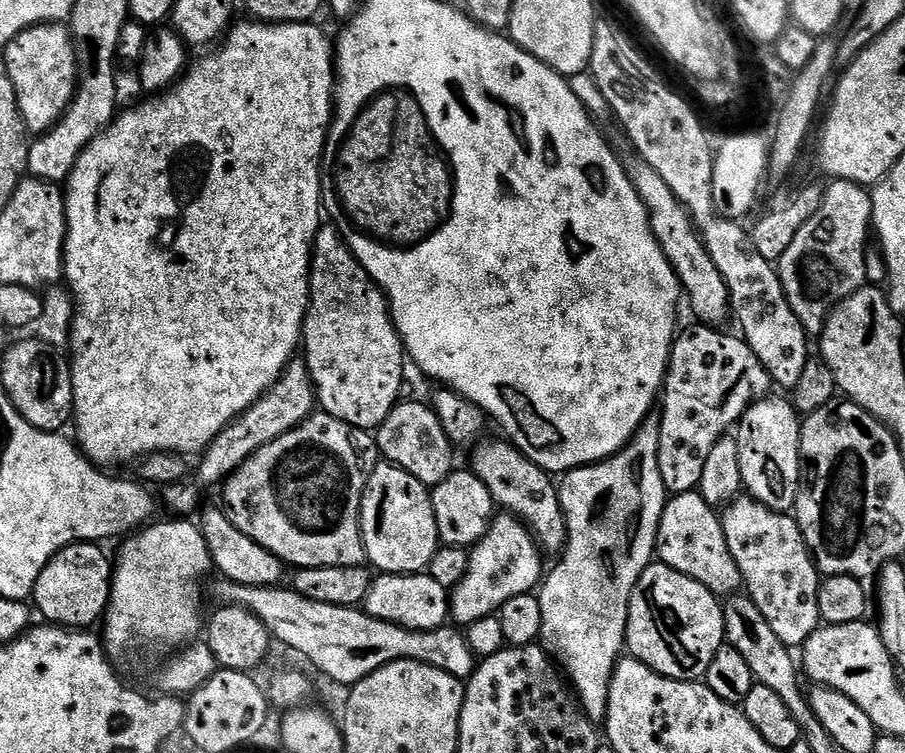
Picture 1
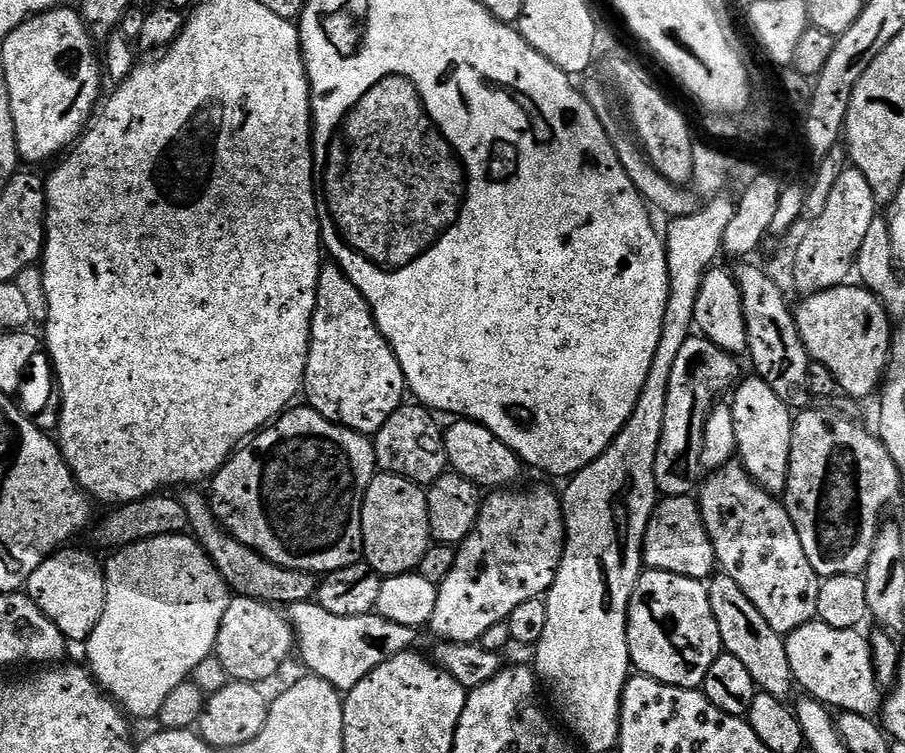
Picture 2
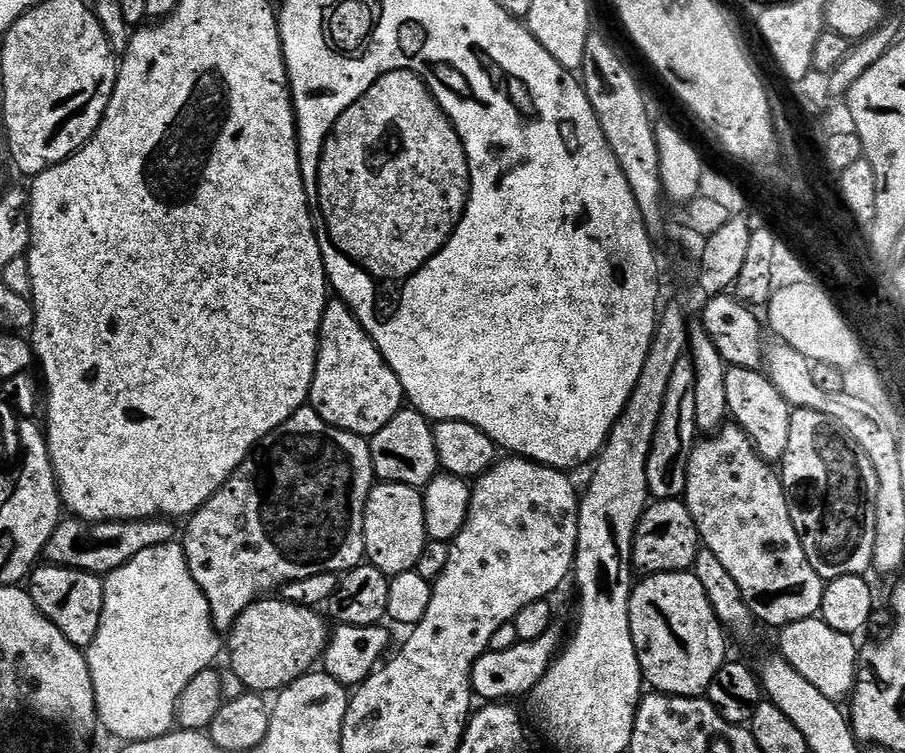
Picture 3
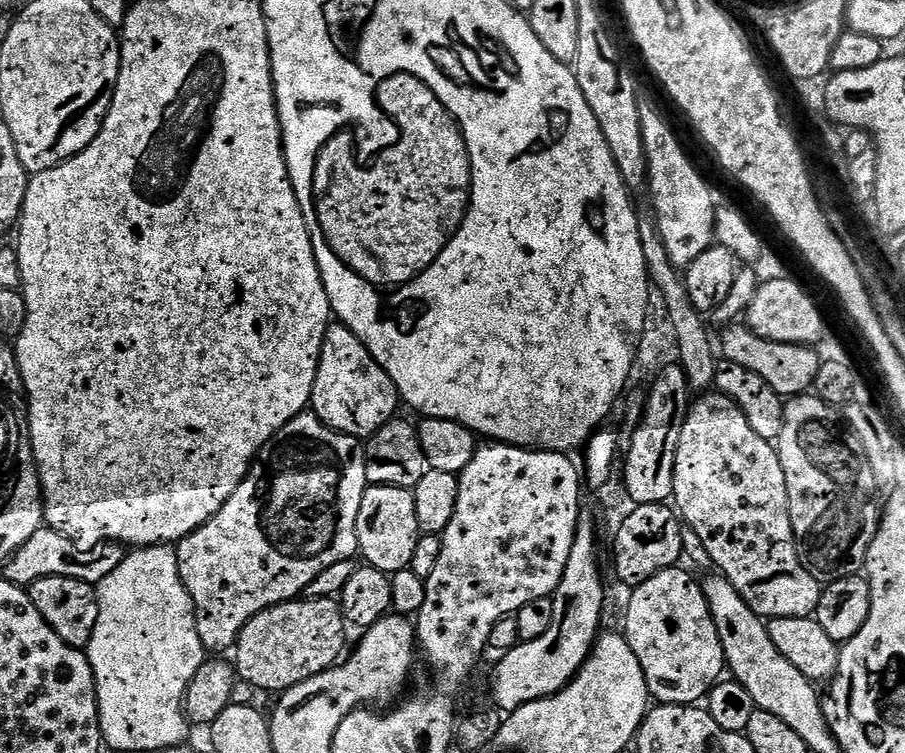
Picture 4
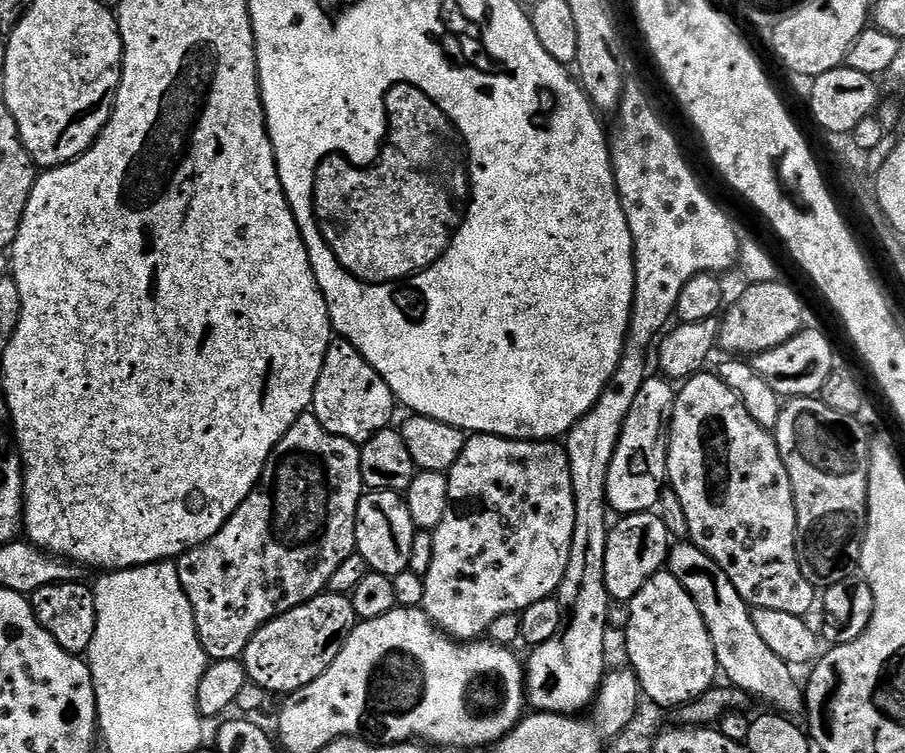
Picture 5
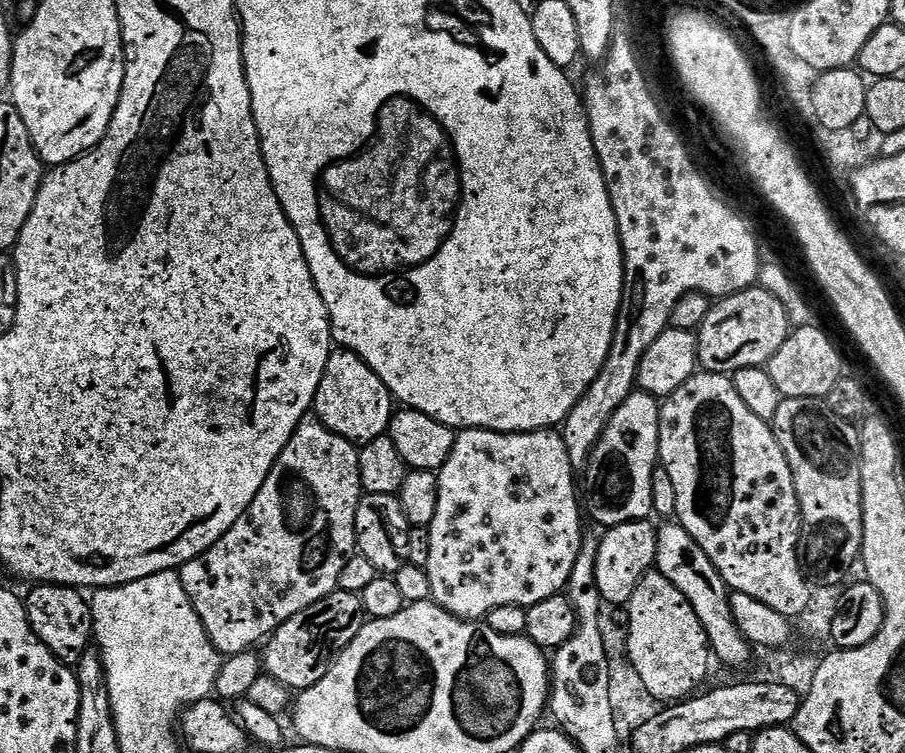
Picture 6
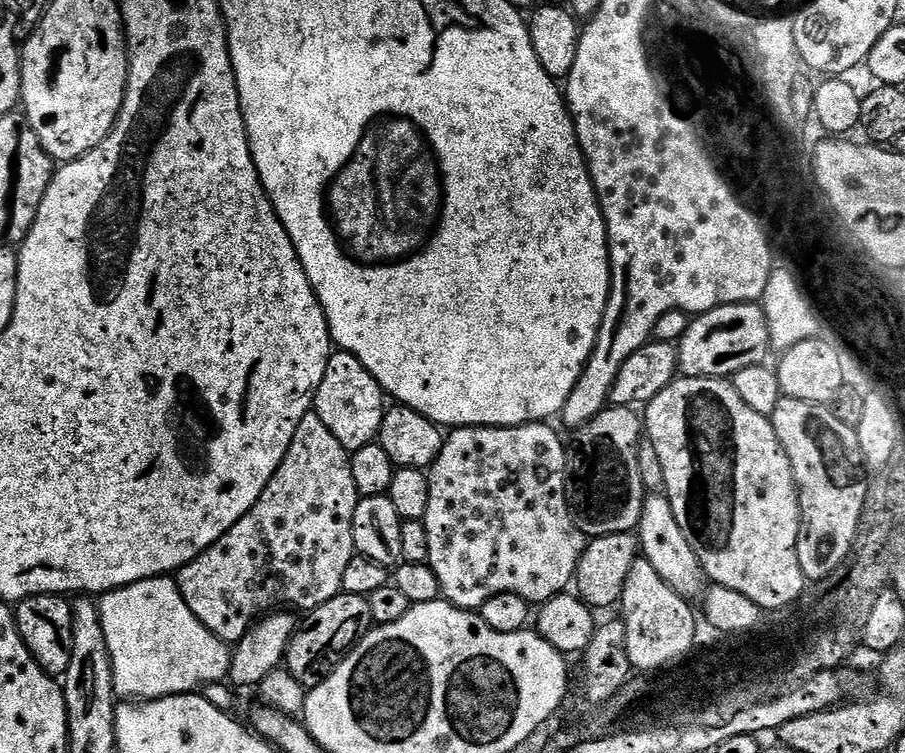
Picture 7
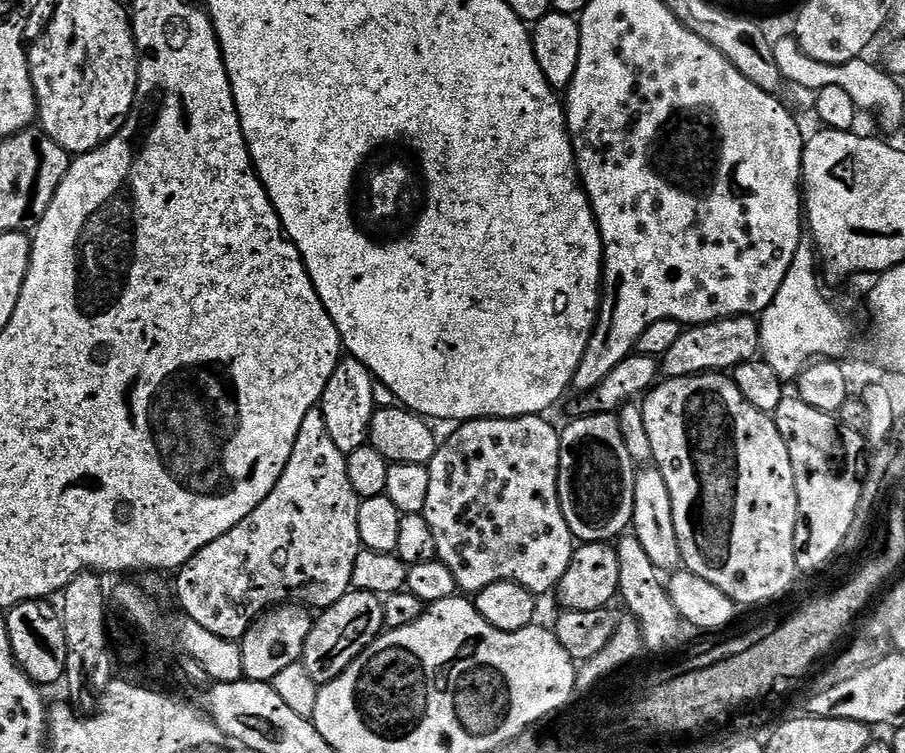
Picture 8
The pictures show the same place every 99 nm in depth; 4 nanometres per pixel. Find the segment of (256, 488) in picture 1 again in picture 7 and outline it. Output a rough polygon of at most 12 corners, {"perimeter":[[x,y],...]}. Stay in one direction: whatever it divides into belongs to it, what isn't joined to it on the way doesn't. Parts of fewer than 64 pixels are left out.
{"perimeter":[[306,413],[256,505],[175,582],[219,640],[342,591],[361,498]]}

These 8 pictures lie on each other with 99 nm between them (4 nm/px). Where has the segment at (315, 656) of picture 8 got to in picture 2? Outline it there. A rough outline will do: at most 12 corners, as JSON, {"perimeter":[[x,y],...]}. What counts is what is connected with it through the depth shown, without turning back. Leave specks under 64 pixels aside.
{"perimeter":[[233,595],[214,655],[260,686],[297,644],[279,607]]}

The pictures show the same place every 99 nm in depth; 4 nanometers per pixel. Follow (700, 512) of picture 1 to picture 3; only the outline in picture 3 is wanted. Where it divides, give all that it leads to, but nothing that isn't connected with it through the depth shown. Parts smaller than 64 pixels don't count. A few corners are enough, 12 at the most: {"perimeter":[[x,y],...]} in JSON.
{"perimeter":[[679,500],[644,509],[637,573],[687,572],[702,545]]}

